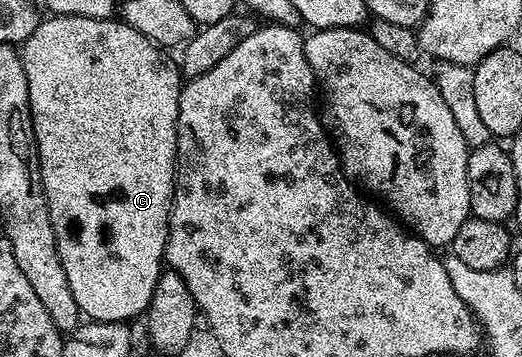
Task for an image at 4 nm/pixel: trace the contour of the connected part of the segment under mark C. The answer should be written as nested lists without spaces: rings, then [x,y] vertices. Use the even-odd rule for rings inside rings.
[[[50,16],[43,19],[32,30],[32,34],[20,45],[22,61],[24,62],[24,74],[28,78],[28,98],[30,99],[30,113],[34,123],[34,133],[38,143],[38,157],[40,158],[40,174],[44,182],[44,194],[48,202],[48,214],[52,218],[52,230],[56,234],[56,246],[60,254],[60,262],[64,266],[64,274],[68,274],[68,286],[72,286],[72,298],[76,298],[76,306],[83,317],[100,322],[123,322],[133,321],[133,316],[141,317],[146,311],[152,298],[152,290],[156,290],[158,275],[164,271],[164,257],[166,255],[166,236],[170,232],[170,206],[174,199],[174,177],[176,175],[176,161],[178,158],[178,99],[182,93],[184,77],[177,67],[174,68],[166,61],[167,53],[158,45],[152,43],[144,34],[132,30],[132,26],[122,23],[121,19],[97,20],[96,18],[76,18],[75,16]]]

